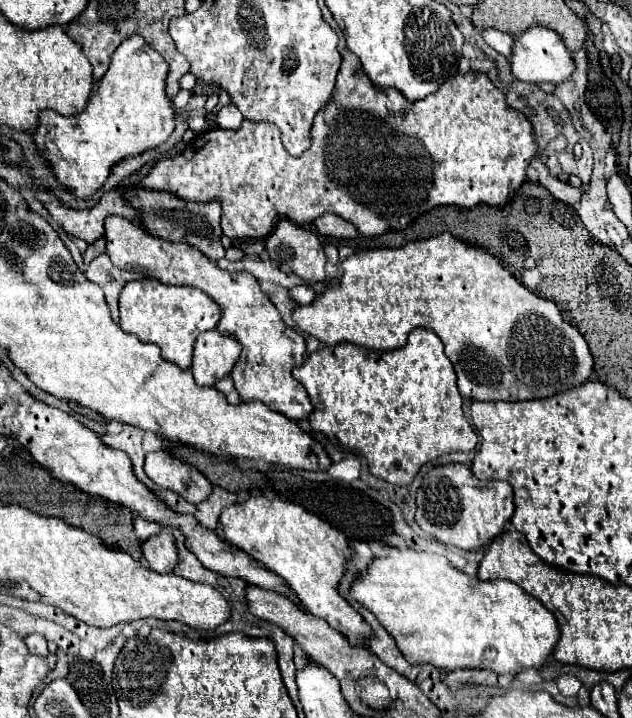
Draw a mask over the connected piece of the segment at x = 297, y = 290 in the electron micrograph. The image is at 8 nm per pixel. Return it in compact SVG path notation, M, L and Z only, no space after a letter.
M294 286L294 288L288 290L288 294L290 294L290 300L294 300L300 306L310 304L316 298L316 294L310 288L306 288L306 286Z

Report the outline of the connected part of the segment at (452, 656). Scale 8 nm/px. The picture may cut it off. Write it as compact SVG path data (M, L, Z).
M388 548L386 556L374 556L368 570L358 574L350 586L350 596L368 608L384 630L394 638L400 652L412 664L432 664L444 672L458 668L488 668L498 674L540 668L558 642L558 622L536 598L508 580L480 582L454 568L444 556L414 548Z

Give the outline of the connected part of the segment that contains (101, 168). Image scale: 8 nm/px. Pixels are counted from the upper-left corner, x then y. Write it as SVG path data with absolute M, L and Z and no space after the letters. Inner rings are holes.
M132 36L132 38L124 40L118 46L118 50L114 52L110 68L104 74L104 78L98 82L98 88L96 88L94 96L90 98L90 102L86 104L84 112L78 112L74 116L62 116L52 110L40 112L38 128L32 134L32 140L34 140L40 156L44 158L44 162L52 168L54 178L64 188L72 190L72 194L76 198L84 200L84 198L92 196L98 188L102 188L110 176L112 166L116 166L118 162L138 156L138 154L144 154L144 152L150 152L166 142L166 138L170 136L170 132L174 130L174 124L178 120L176 112L172 110L172 100L164 92L166 74L168 74L168 64L164 62L164 58L154 54L154 50L150 50L146 46L142 36Z

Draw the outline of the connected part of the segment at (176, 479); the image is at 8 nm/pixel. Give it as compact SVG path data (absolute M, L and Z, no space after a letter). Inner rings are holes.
M170 450L146 454L144 470L154 484L176 492L194 504L206 500L212 492L208 478L202 472L194 470L190 464L174 458Z

